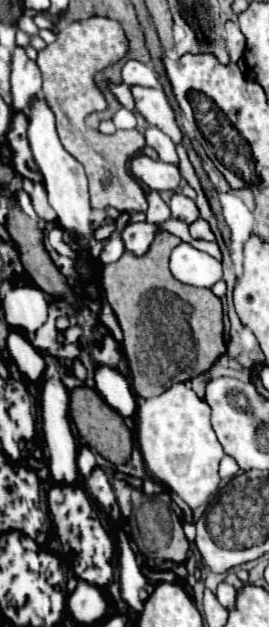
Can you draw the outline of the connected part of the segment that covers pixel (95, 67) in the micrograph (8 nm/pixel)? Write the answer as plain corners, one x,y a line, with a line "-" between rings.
90,17
90,21
68,23
60,29
58,39
38,51
38,67
42,73
42,93
56,117
56,129
64,149
74,155
84,169
108,169
108,177
98,181
90,175
90,201
92,207
104,211
108,205
118,211
146,211
148,201
140,181
132,175
128,163
142,153
144,135
138,131
116,131
114,135
102,135
90,129
84,119
94,111
108,107
102,91
96,87
94,75
104,67
110,67
128,55
128,39
122,27
108,17

